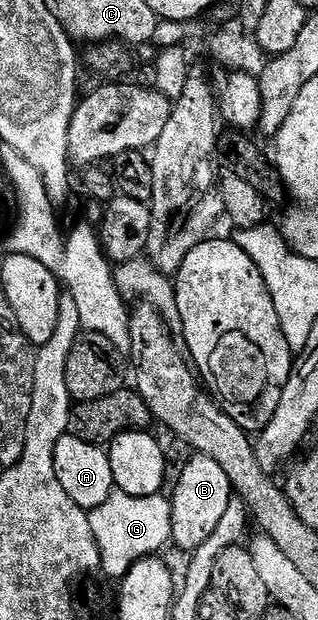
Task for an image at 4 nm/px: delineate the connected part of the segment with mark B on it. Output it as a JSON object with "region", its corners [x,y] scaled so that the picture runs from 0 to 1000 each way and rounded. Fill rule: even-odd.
{"region":[[[613,732],[582,753],[582,761],[569,765],[566,784],[557,794],[535,805],[538,827],[544,829],[544,855],[538,868],[547,882],[579,884],[588,894],[607,894],[670,855],[682,855],[682,847],[708,831],[708,821],[733,803],[733,789],[720,777],[708,758],[670,745],[670,739]]]}

